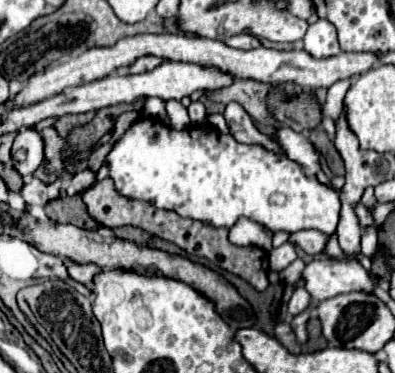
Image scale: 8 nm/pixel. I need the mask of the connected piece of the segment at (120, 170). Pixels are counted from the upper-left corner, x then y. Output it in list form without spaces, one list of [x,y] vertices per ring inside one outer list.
[[[154,116],[138,118],[112,146],[106,164],[120,196],[174,210],[214,228],[232,228],[244,216],[272,232],[316,228],[332,234],[340,220],[340,198],[334,188],[306,176],[304,168],[286,154],[278,156],[262,144],[240,144],[212,124],[174,130]]]

